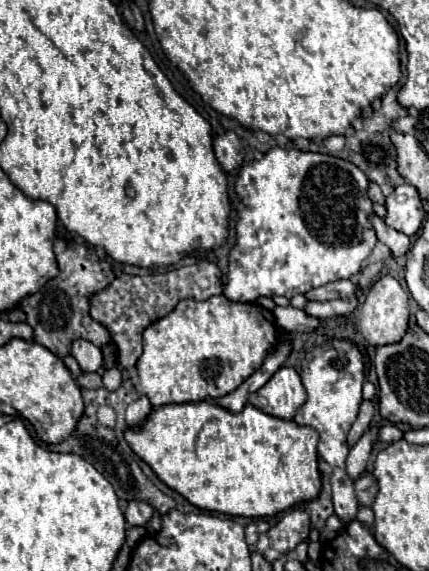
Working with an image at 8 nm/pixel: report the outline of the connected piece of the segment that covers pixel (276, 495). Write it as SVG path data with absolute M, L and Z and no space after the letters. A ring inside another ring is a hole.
M206 400L160 406L152 410L140 428L126 430L124 438L164 484L182 494L200 510L248 518L274 516L300 502L316 500L322 490L316 452L318 432L310 426L300 426L294 420L282 420L264 414L252 404L246 404L246 408L238 414L232 414Z

